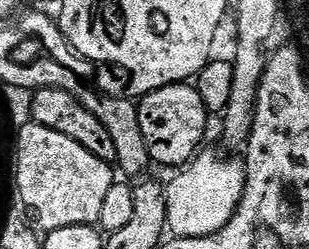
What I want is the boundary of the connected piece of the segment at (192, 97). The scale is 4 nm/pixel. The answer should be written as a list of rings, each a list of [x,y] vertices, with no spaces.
[[[175,83],[166,89],[158,89],[144,96],[138,103],[138,121],[142,125],[142,137],[146,137],[146,149],[150,149],[153,164],[180,169],[192,162],[201,150],[200,142],[208,131],[210,113],[196,92],[188,83]]]

